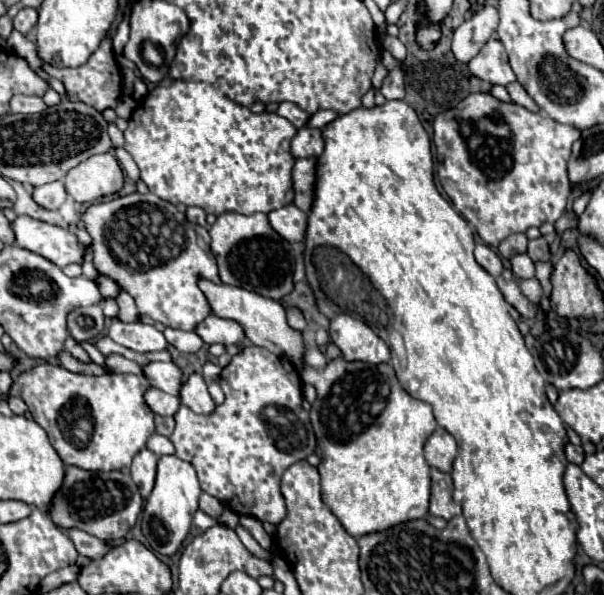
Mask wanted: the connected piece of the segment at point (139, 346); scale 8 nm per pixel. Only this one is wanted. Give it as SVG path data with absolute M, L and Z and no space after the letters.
M113 319L109 327L109 337L125 345L137 353L151 353L151 351L163 351L167 349L167 339L161 331L157 331L153 325L135 321L135 323L125 323L121 319Z

